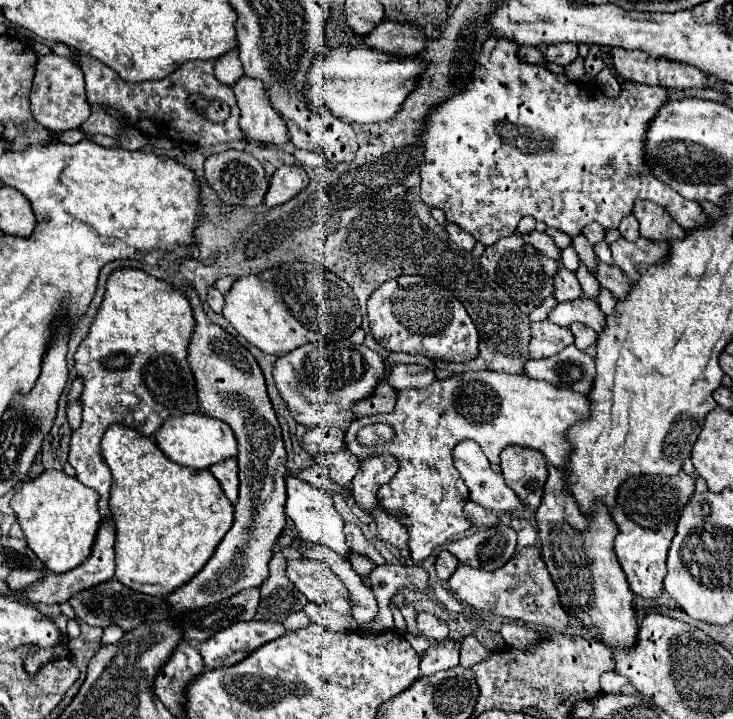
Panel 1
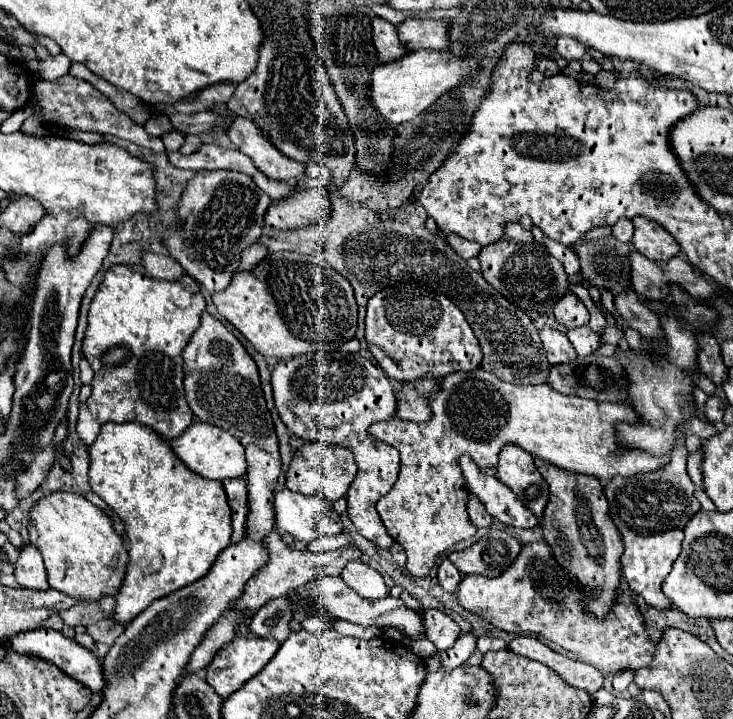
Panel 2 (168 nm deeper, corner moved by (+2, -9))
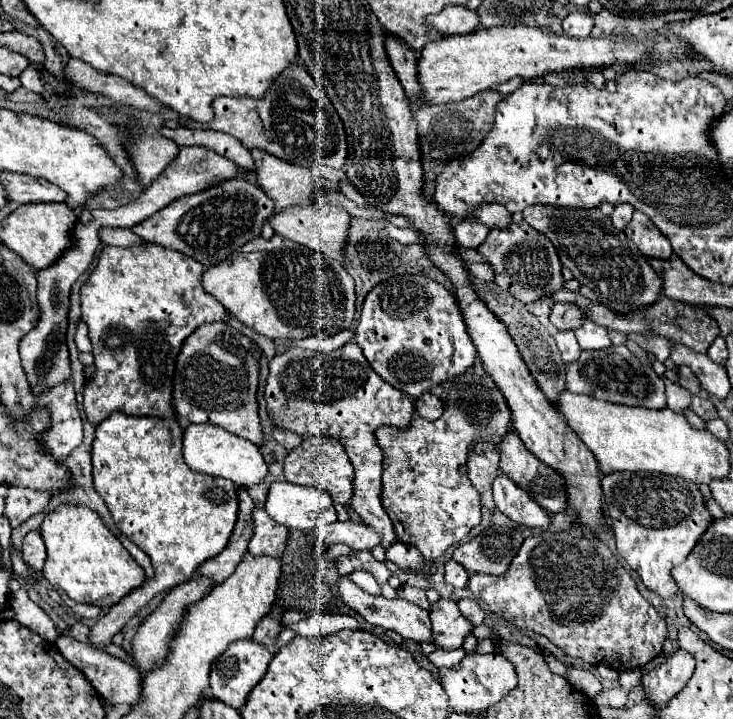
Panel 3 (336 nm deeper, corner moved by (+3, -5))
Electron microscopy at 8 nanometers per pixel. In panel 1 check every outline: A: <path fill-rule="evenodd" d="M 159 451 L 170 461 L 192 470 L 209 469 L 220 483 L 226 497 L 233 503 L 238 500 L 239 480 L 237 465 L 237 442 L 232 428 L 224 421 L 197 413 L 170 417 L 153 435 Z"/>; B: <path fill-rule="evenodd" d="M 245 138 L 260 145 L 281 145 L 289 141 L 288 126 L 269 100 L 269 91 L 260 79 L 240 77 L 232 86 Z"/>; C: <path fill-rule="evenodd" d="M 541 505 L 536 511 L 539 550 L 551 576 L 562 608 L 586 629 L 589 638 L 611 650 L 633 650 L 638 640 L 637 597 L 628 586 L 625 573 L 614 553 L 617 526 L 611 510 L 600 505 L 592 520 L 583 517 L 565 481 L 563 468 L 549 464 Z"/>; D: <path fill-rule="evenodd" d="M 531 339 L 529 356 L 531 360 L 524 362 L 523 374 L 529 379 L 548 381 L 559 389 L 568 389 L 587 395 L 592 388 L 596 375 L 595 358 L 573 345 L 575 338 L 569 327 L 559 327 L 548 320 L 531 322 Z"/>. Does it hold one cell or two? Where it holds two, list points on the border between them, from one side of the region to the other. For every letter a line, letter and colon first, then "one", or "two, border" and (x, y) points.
A: two, border (236, 458), (228, 457), (208, 468)
B: one
C: one
D: two, border (572, 345), (569, 344), (551, 356), (531, 360)

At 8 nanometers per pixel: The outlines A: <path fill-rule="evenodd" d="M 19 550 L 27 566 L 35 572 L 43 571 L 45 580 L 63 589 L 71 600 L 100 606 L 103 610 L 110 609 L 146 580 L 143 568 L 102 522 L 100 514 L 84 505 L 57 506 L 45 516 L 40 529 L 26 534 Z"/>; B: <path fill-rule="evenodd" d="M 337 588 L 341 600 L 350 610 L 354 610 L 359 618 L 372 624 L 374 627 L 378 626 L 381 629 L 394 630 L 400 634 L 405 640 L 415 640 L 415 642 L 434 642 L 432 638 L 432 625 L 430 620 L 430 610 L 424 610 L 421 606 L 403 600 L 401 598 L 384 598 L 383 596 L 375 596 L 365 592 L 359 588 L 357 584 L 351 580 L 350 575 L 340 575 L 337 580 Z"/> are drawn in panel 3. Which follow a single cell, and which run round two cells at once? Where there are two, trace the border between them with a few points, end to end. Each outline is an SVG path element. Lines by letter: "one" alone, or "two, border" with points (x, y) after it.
A: two, border (40, 529), (39, 533), (46, 553), (42, 570)
B: one

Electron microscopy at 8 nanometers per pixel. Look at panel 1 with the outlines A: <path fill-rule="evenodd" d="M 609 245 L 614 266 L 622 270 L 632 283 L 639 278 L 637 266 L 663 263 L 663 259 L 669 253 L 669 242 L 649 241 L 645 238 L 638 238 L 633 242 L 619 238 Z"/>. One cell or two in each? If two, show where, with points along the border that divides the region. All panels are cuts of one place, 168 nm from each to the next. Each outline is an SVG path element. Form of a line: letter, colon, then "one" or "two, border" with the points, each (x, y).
A: one

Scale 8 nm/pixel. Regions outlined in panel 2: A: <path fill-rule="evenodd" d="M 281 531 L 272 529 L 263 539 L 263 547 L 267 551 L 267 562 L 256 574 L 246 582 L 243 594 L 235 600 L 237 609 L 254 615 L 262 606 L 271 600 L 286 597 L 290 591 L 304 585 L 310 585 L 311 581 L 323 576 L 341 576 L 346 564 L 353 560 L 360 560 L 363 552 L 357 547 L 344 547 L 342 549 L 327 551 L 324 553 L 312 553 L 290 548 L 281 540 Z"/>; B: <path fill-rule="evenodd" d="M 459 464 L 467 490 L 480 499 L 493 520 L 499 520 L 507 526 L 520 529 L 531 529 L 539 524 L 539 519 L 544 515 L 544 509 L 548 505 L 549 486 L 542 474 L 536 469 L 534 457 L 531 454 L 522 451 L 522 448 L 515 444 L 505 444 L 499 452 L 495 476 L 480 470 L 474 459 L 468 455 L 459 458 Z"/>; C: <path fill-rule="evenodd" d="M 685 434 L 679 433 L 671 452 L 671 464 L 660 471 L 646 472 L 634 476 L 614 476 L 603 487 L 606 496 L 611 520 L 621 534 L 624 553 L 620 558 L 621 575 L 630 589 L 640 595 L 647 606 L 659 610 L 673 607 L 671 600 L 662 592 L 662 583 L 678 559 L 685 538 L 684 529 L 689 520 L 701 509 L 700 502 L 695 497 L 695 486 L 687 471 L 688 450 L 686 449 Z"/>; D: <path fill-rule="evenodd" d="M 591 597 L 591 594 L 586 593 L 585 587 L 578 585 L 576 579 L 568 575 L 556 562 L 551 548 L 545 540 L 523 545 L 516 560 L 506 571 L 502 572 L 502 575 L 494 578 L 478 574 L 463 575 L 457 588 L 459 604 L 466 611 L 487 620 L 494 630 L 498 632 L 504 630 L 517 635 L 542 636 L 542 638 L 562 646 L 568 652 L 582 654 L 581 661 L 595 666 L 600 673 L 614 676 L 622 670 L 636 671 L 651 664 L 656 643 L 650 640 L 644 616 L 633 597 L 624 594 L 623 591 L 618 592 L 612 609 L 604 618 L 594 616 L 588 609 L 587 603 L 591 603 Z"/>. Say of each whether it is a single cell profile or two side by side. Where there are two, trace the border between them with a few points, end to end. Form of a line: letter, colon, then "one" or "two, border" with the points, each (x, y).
A: one
B: two, border (495, 477), (505, 483), (539, 518)
C: one
D: one

